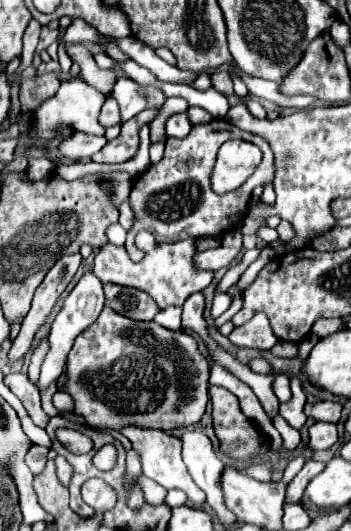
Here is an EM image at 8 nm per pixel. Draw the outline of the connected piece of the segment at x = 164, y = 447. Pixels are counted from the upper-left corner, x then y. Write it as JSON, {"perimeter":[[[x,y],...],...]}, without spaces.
{"perimeter":[[[128,427],[128,429],[122,429],[122,435],[126,435],[134,449],[140,453],[142,457],[142,469],[144,469],[144,475],[154,479],[156,483],[160,483],[164,489],[180,489],[188,495],[190,503],[194,507],[202,507],[206,503],[206,493],[192,481],[192,475],[188,473],[184,461],[182,461],[182,445],[180,445],[180,439],[174,437],[174,435],[168,435],[164,431],[144,431],[144,429],[138,429],[138,427]]]}

